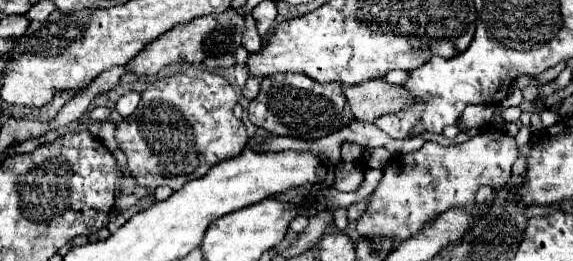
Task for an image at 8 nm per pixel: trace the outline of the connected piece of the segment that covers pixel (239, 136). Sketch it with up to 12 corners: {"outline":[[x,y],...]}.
{"outline":[[196,65],[116,125],[132,179],[178,191],[236,157],[232,85]]}

